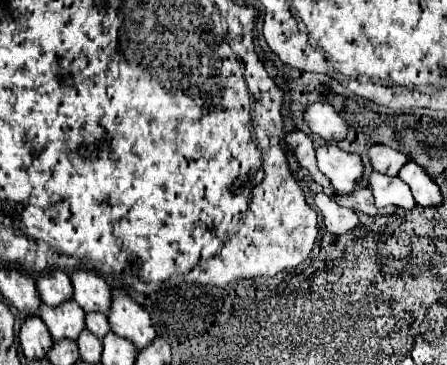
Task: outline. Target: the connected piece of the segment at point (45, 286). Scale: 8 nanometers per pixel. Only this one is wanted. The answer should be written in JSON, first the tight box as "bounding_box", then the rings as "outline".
{"bounding_box":[36,269,72,305],"outline":[[[50,269],[36,277],[36,289],[40,293],[40,299],[46,305],[60,305],[62,301],[72,299],[72,283],[70,277],[60,269]]]}

